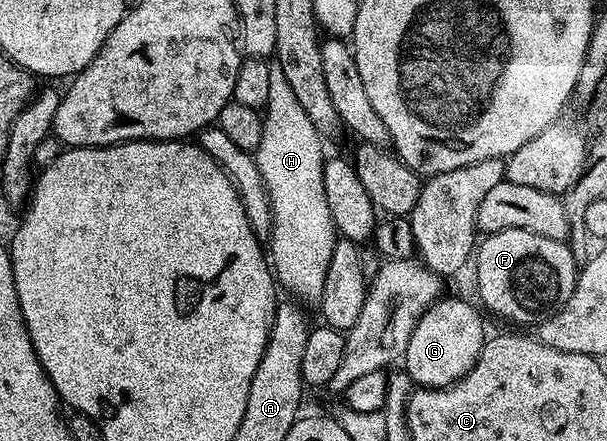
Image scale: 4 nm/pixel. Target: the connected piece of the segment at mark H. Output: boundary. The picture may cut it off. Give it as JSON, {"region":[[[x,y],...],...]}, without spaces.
{"region":[[[276,62],[270,63],[269,73],[271,87],[263,109],[263,138],[259,138],[255,153],[273,215],[267,256],[276,283],[293,295],[290,297],[301,302],[317,302],[323,294],[323,282],[327,282],[331,250],[339,239],[331,210],[327,210],[327,194],[323,194],[323,166],[327,152],[321,149],[323,137],[315,130],[311,118],[307,118],[303,106],[299,106],[299,98],[295,98],[281,67]]]}

